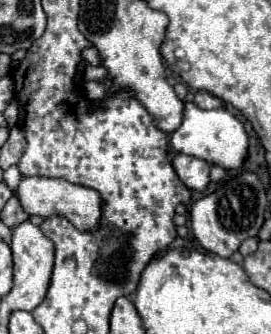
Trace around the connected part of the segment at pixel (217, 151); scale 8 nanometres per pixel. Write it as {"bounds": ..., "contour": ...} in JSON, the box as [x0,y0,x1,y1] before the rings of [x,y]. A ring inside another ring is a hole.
{"bounds":[170,101,248,169],"contour":[[[186,101],[182,113],[182,125],[172,133],[170,145],[178,153],[200,157],[224,169],[238,169],[242,167],[248,153],[248,135],[244,131],[242,121],[236,119],[226,109],[200,109],[194,101]]]}

